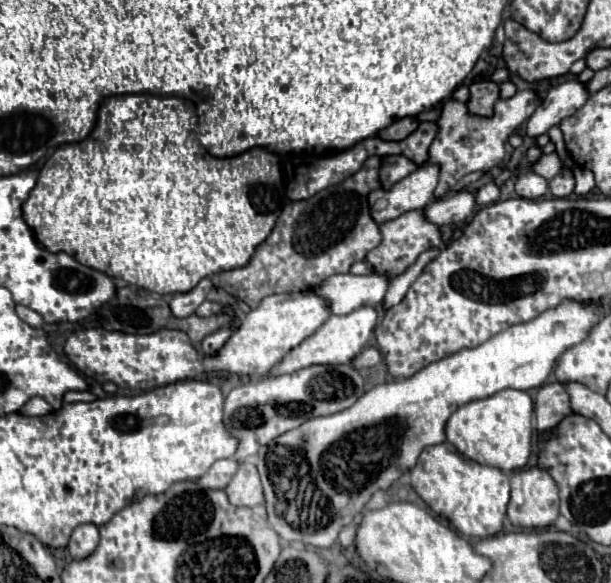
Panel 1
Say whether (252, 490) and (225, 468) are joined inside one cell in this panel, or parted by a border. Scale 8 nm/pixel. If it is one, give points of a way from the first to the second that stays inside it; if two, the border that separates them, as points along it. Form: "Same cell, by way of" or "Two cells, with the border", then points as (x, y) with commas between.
Two cells, with the border (224, 490), (230, 484), (230, 481), (233, 479), (233, 476), (236, 474), (236, 471), (239, 469), (240, 461)

